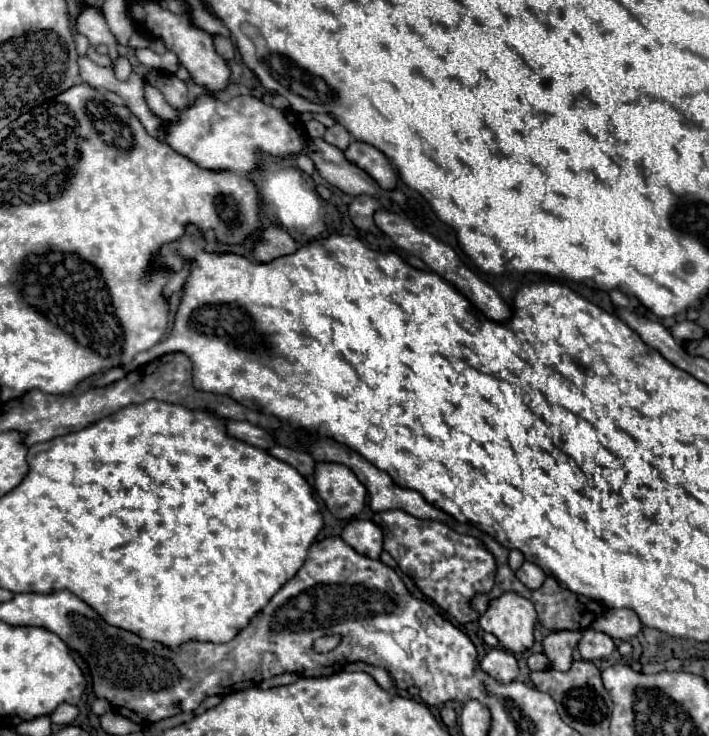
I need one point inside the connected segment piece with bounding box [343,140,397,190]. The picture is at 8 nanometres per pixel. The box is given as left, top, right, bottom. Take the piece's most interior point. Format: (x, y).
(374, 162)

